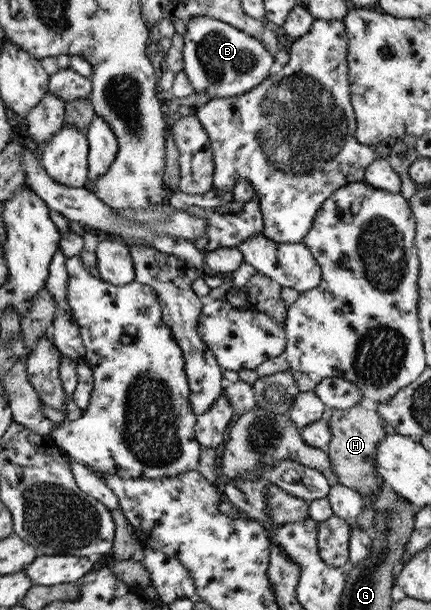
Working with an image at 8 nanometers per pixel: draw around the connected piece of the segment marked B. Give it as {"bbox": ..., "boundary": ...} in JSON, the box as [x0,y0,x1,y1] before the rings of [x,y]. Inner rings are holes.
{"bbox":[183,17,274,99],"boundary":[[[192,17],[183,37],[183,71],[194,92],[210,99],[238,97],[264,82],[274,63],[274,55],[261,40],[243,33],[236,27],[212,17]]]}

